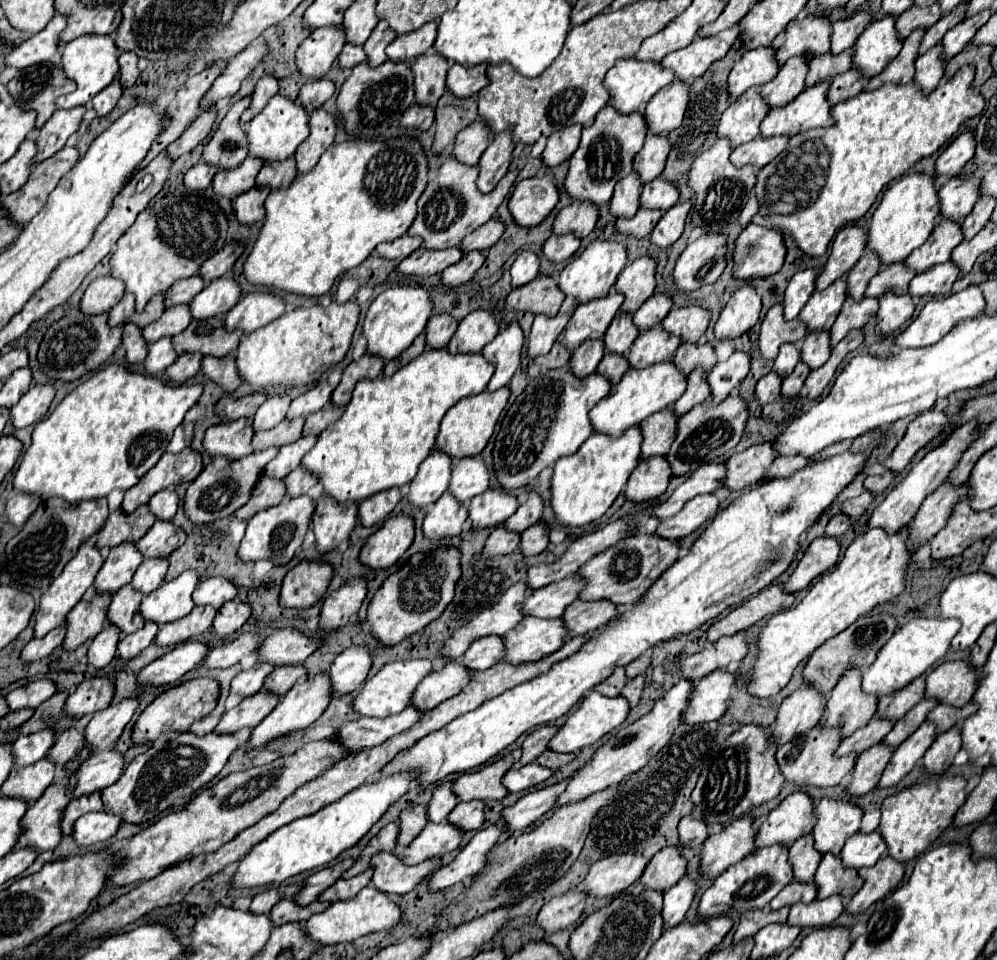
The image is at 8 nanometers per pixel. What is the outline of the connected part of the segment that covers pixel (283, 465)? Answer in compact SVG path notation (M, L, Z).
M299 438L293 444L287 444L279 448L279 454L265 466L265 476L269 478L285 478L291 470L295 470L301 462L301 458L311 450L317 438Z

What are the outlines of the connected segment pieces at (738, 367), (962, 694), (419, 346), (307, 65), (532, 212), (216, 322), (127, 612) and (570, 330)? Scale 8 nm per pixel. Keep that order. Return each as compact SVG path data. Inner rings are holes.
M733 352L729 360L717 362L715 368L707 374L707 382L711 386L711 398L715 404L723 402L733 388L741 384L741 380L749 372L749 354Z
M945 662L925 678L925 698L947 706L965 706L977 686L975 668L969 662Z
M419 334L419 336L415 338L415 342L413 342L413 344L399 356L399 358L401 358L401 364L399 364L399 366L409 364L409 362L411 362L415 356L419 356L423 350L425 350L425 336Z
M343 26L319 28L297 50L295 64L305 78L323 78L343 48Z
M553 176L529 178L515 186L509 198L509 212L517 226L533 228L555 208L557 202L559 190Z
M215 316L203 322L191 322L187 330L173 338L173 350L177 352L177 356L199 352L203 356L221 358L239 346L241 336L243 334L239 332L227 334L223 330L223 318Z
M123 586L119 592L111 596L111 604L107 610L107 622L117 626L123 634L133 634L143 628L143 618L139 618L139 604L143 594L135 592L131 586Z
M611 290L605 298L591 300L587 304L579 304L569 318L565 330L559 334L557 342L563 344L567 350L579 348L585 340L603 338L609 322L617 314L623 296Z

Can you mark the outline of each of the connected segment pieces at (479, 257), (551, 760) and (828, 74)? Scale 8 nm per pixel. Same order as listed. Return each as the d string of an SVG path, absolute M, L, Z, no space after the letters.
M471 252L471 254L465 254L457 264L449 266L447 270L443 270L441 274L441 284L447 286L447 288L455 288L459 284L465 284L469 282L475 272L481 268L481 264L485 262L485 256L481 252Z
M545 750L545 752L537 758L537 764L557 770L557 768L561 768L563 764L569 764L571 760L575 760L575 754L559 754L559 752L553 752L553 750Z
M845 50L839 56L823 54L819 58L809 60L809 74L805 80L805 88L811 88L819 82L825 82L827 78L833 80L835 76L851 70L851 50Z

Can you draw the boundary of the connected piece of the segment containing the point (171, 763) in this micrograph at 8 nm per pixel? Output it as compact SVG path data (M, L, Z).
M183 732L177 736L177 742L157 740L125 768L115 784L101 792L105 812L121 816L121 820L129 824L145 824L167 808L185 806L197 790L205 788L221 772L235 748L237 742L231 734L207 734L197 738L191 732Z

